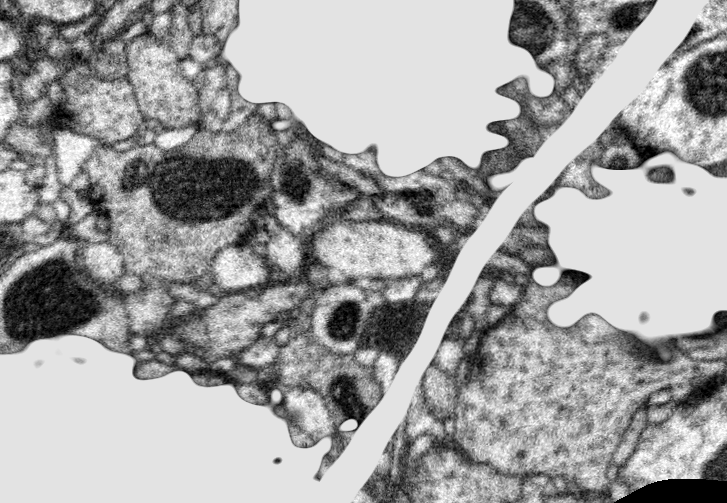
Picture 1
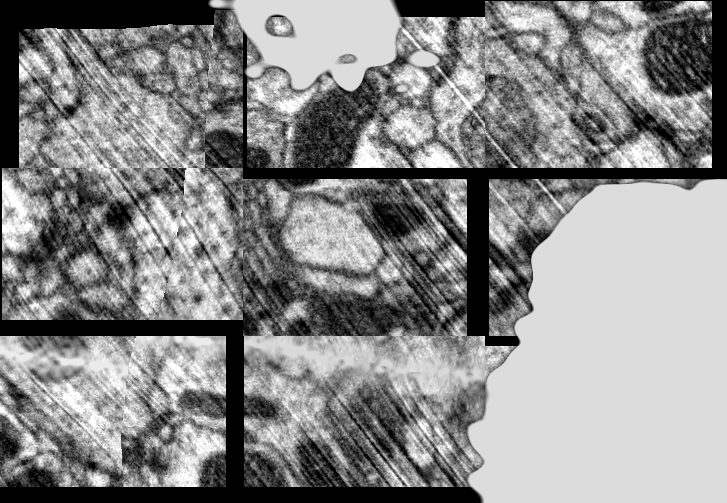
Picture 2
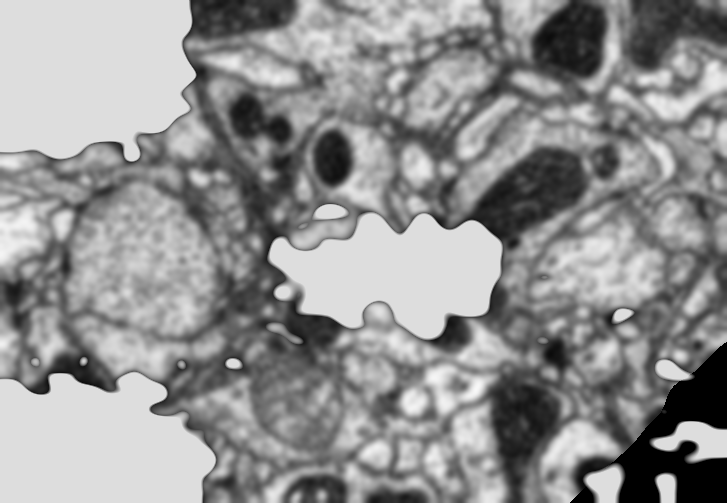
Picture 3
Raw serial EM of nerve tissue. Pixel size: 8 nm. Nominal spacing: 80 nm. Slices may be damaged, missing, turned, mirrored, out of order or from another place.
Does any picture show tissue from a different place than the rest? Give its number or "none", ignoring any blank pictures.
none

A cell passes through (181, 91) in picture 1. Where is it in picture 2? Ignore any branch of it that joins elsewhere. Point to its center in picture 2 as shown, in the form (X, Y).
(180, 59)

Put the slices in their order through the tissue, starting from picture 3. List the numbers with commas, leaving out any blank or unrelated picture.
3, 1, 2

